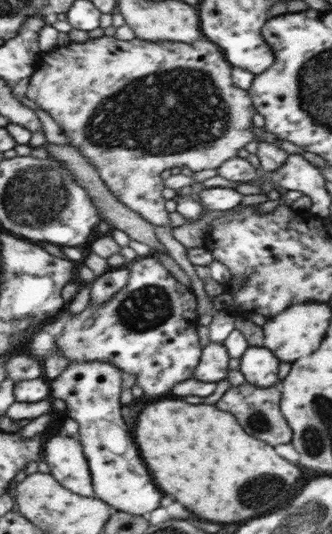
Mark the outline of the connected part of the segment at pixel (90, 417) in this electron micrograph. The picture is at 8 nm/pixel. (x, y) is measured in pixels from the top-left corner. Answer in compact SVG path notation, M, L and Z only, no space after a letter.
M72 361L52 380L52 397L64 399L67 415L79 424L79 439L90 461L94 477L94 495L110 505L113 511L130 515L142 515L156 509L160 491L152 485L152 479L138 457L138 449L128 433L126 423L120 417L120 371L105 361Z

